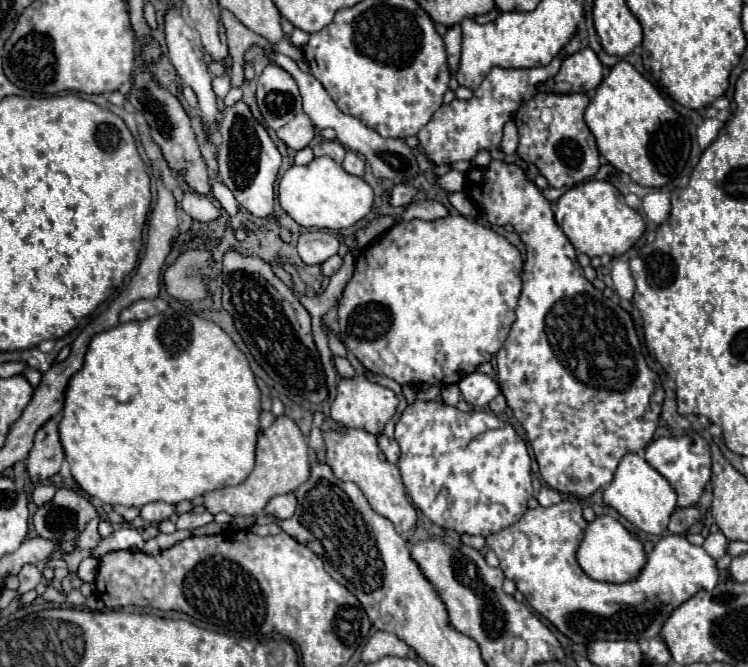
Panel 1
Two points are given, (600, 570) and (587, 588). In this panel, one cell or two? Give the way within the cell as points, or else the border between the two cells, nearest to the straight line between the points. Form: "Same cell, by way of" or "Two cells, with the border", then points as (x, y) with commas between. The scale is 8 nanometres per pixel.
Two cells, with the border (588, 523), (576, 551), (576, 559), (582, 571), (588, 577), (607, 584), (626, 583), (626, 581), (635, 579), (636, 575), (646, 566), (647, 555)

